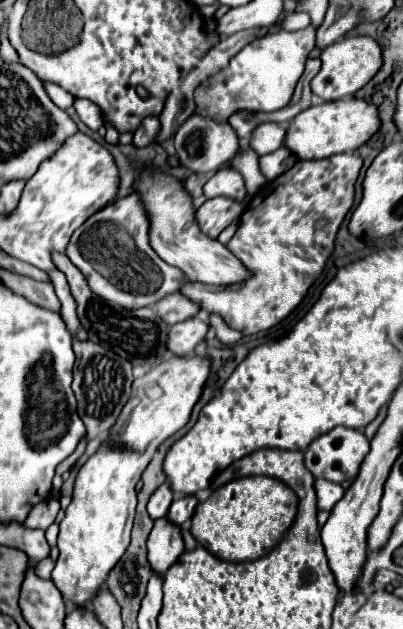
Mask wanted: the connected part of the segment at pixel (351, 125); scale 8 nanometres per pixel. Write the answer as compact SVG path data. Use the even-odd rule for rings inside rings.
M345 98L337 102L321 102L309 106L291 120L285 136L285 146L303 160L315 160L339 152L353 152L361 144L365 144L379 128L381 128L379 112L367 100Z

